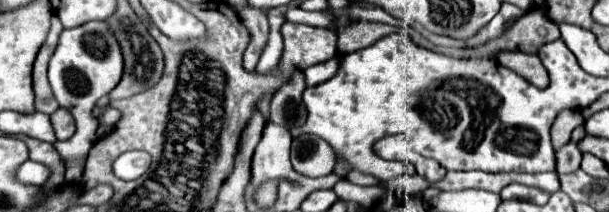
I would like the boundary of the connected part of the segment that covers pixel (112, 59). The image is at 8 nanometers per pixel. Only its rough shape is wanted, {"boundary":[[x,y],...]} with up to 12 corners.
{"boundary":[[104,21],[64,29],[48,79],[78,125],[54,147],[78,185],[98,121],[122,77]]}

